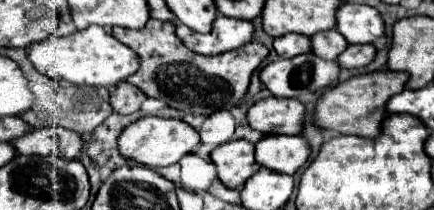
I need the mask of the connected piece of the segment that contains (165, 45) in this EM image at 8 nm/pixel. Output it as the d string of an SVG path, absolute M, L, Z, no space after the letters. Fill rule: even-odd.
M150 20L142 30L112 28L112 34L138 52L140 70L134 72L128 82L140 88L150 98L164 100L170 108L184 110L190 108L194 114L210 116L218 110L236 106L248 92L252 72L268 56L268 48L260 42L248 42L236 50L228 50L214 56L202 56L186 48L180 38L176 38L174 24Z

